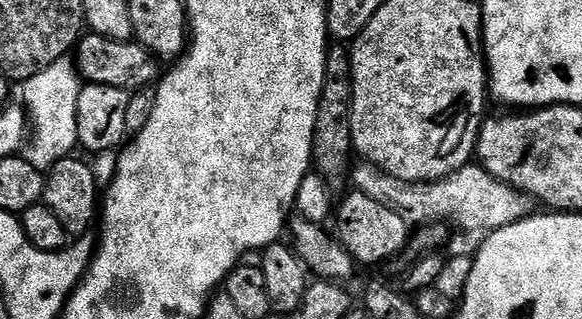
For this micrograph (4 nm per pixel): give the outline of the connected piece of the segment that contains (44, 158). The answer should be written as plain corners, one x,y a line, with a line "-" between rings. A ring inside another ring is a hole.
68,58
58,60
22,84
22,104
31,124
31,142
24,146
23,156
44,173
60,159
70,156
78,146
77,99
80,88
81,79
74,62

